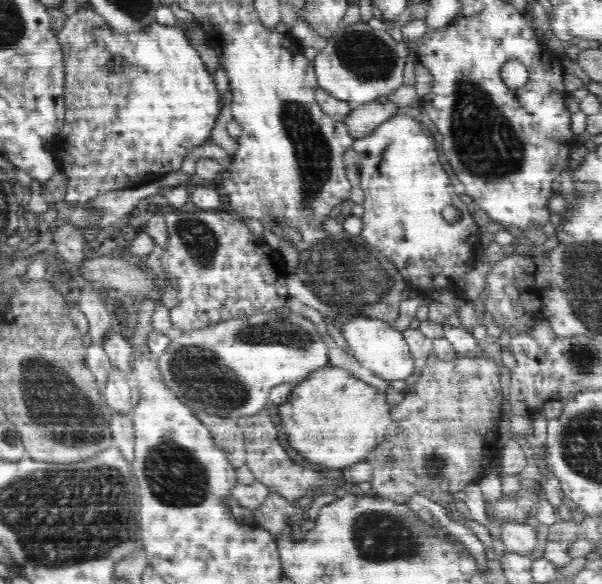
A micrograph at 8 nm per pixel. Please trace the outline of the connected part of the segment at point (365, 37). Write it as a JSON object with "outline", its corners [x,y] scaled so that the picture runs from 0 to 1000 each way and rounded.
{"outline":[[[598,36],[588,43],[570,43],[561,57],[548,62],[542,70],[542,79],[530,87],[518,111],[525,125],[528,151],[548,159],[551,166],[581,175],[586,182],[611,178],[628,166],[648,163],[661,149],[671,146],[671,115],[681,80],[671,70],[654,68],[645,53],[620,50],[608,38]]]}

